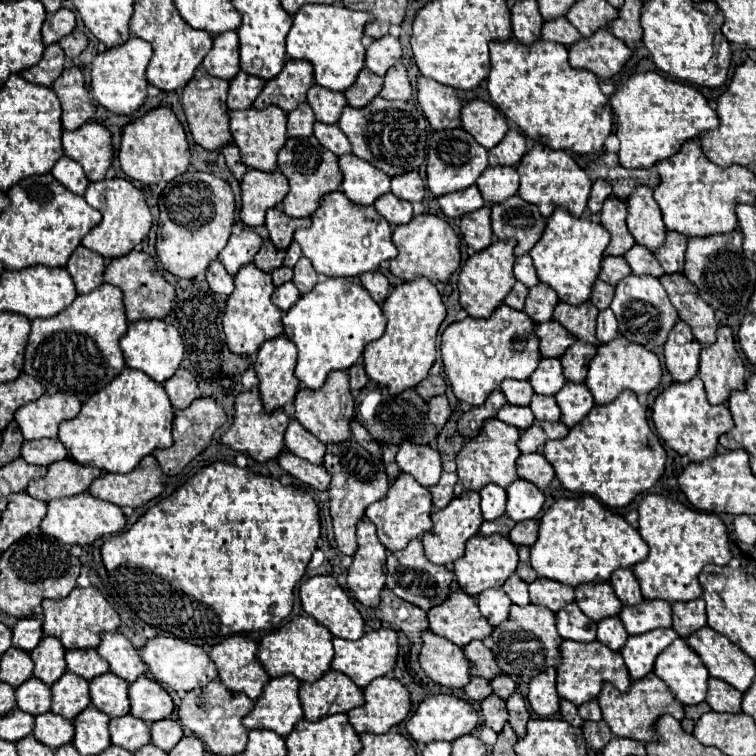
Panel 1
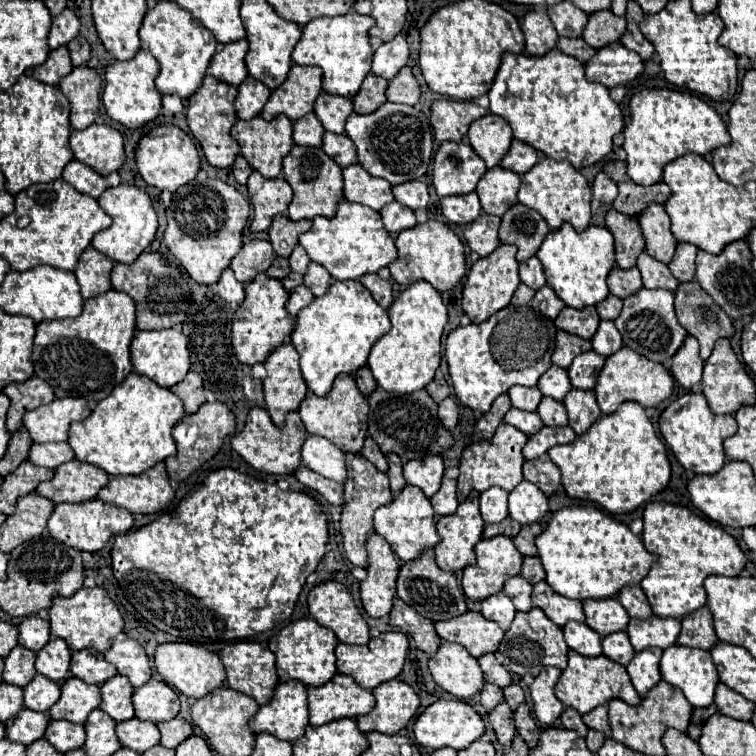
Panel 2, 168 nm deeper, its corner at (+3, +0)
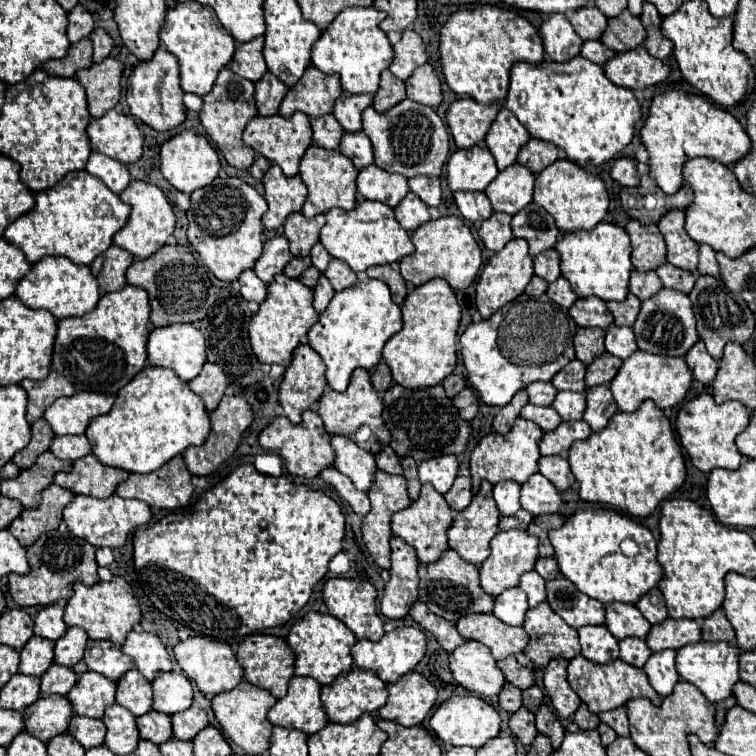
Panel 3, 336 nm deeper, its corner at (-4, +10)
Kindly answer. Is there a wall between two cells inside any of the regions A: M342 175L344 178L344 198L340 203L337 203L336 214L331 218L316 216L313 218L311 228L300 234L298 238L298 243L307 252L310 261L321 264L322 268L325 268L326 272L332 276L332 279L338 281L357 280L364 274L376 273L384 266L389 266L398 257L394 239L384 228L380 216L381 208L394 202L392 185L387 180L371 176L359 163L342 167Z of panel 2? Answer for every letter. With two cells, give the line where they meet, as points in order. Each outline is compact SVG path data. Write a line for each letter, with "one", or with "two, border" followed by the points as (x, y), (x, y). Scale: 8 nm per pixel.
A: two, border (344, 197), (362, 204), (379, 211)

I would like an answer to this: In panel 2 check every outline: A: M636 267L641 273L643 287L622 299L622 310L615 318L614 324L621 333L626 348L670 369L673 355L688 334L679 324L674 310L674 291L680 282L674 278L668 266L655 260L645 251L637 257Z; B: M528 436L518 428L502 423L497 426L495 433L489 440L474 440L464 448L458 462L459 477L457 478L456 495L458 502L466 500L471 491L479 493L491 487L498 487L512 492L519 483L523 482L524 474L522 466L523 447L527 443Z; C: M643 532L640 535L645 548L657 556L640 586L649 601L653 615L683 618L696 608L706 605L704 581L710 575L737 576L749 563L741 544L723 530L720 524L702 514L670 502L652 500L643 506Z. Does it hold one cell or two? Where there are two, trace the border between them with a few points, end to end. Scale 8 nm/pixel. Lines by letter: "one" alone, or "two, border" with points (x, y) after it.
A: two, border (643, 287), (657, 287), (673, 291)
B: one
C: one

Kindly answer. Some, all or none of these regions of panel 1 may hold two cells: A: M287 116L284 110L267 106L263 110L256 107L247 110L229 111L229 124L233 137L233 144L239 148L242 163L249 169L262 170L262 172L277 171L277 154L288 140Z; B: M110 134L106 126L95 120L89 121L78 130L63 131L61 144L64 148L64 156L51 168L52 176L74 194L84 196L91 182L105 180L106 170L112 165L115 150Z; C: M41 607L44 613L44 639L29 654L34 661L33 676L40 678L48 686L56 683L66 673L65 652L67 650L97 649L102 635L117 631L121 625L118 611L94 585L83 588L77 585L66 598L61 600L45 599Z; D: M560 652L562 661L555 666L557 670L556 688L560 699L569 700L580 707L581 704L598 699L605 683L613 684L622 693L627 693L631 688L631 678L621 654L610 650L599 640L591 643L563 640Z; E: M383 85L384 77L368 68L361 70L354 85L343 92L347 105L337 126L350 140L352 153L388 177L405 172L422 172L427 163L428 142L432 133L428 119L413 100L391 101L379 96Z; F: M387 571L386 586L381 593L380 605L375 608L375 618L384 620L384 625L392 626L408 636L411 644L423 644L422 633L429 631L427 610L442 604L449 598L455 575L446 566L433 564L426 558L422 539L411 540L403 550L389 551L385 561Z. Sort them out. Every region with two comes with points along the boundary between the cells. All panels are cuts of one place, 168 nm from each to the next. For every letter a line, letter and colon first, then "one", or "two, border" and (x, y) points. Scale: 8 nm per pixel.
A: one
B: two, border (64, 155), (74, 159), (91, 181)
C: two, border (44, 637), (46, 635), (54, 636), (67, 649)
D: one
E: two, border (378, 96), (362, 107), (347, 105)
F: two, border (385, 589), (390, 589), (400, 598), (410, 601), (426, 612)

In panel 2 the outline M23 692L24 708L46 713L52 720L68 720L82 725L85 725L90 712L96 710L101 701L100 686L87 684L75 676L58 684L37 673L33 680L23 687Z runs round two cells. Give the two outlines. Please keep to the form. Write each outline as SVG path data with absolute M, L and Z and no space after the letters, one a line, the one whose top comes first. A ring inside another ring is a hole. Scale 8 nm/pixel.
M37 673L33 680L23 687L24 708L34 712L48 713L51 706L61 697L60 684Z
M71 676L60 684L61 697L47 713L52 720L68 720L74 724L85 725L92 710L99 707L101 701L100 686L87 684Z

